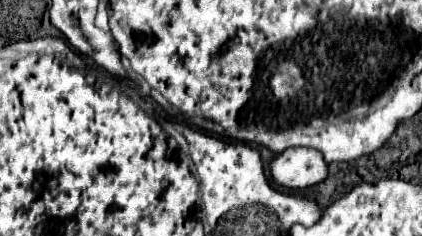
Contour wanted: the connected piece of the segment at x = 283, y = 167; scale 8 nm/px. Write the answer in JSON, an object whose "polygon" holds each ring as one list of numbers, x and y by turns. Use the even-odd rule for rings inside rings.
{"polygon":[[287,148,269,162,271,178,285,188,307,188,327,178,327,164,313,148]]}

